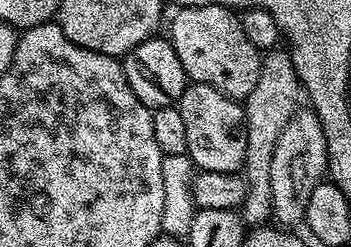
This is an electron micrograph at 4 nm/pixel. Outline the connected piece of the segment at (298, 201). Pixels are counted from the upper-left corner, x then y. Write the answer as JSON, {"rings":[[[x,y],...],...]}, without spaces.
{"rings":[[[311,108],[297,109],[282,129],[270,165],[270,189],[273,193],[272,218],[281,227],[296,228],[304,220],[306,204],[310,202],[310,192],[322,181],[328,172],[326,156],[326,136],[322,136],[322,124]]]}

